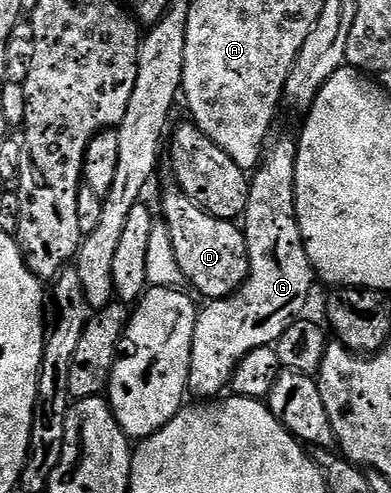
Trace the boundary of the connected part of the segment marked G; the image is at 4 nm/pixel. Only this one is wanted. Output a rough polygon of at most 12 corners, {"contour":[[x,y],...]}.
{"contour":[[293,137],[250,178],[250,274],[201,307],[190,385],[210,400],[273,346],[316,283],[294,199]]}

